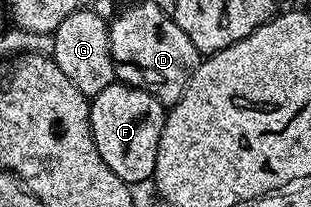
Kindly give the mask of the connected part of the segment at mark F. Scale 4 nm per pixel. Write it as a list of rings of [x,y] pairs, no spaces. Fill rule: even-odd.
[[[116,80],[105,88],[105,92],[94,95],[90,104],[93,144],[97,144],[101,160],[105,160],[105,164],[109,164],[109,168],[125,183],[136,184],[146,178],[148,181],[155,172],[157,148],[163,131],[163,103],[141,88]]]

